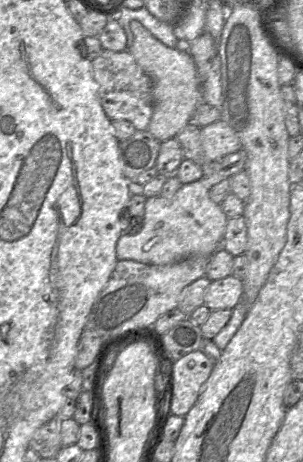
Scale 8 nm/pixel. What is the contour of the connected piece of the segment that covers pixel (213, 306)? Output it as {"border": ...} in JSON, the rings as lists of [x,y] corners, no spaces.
{"border":[[[232,275],[211,281],[204,293],[204,305],[210,311],[232,310],[241,299],[243,282]]]}

